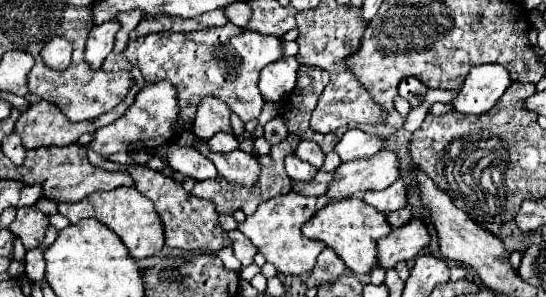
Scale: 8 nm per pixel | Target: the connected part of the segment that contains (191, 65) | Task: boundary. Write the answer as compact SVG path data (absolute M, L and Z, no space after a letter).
M224 25L218 29L204 29L194 33L174 33L162 31L130 39L126 49L130 63L136 63L148 83L170 81L178 89L180 119L176 121L176 131L182 131L188 121L192 121L200 99L214 95L228 103L228 107L246 123L258 119L264 99L258 91L260 71L282 59L282 41L278 37L262 35L256 31L244 31L236 25Z

